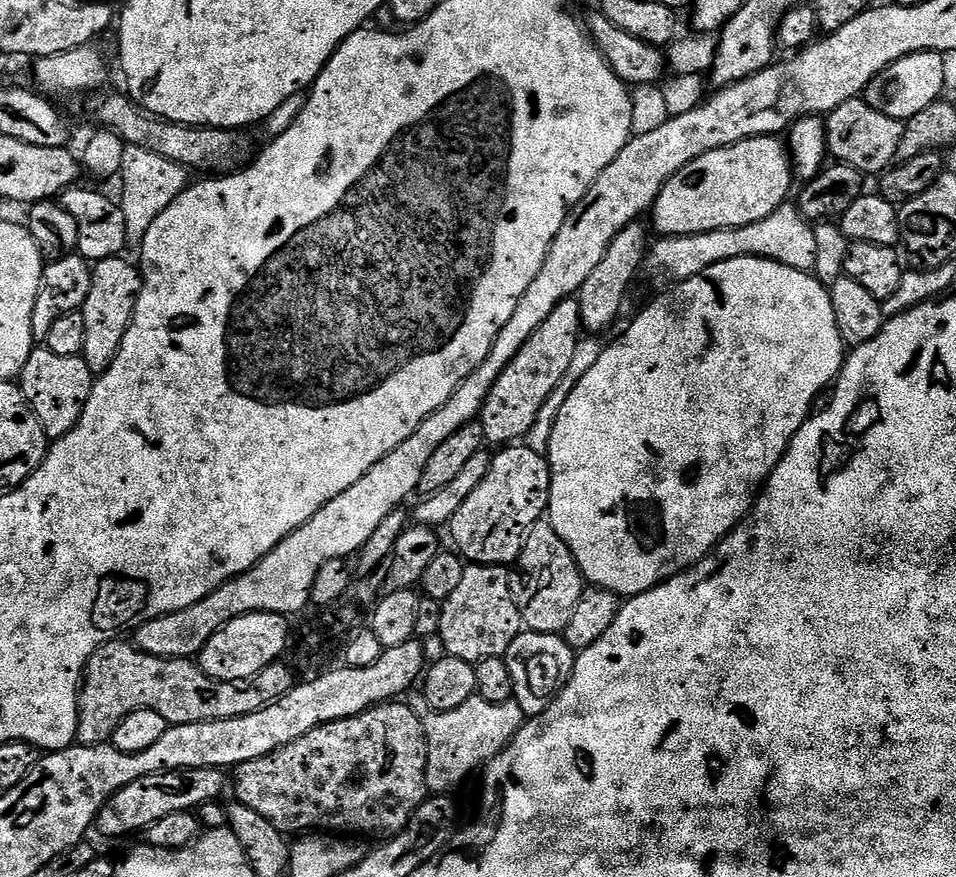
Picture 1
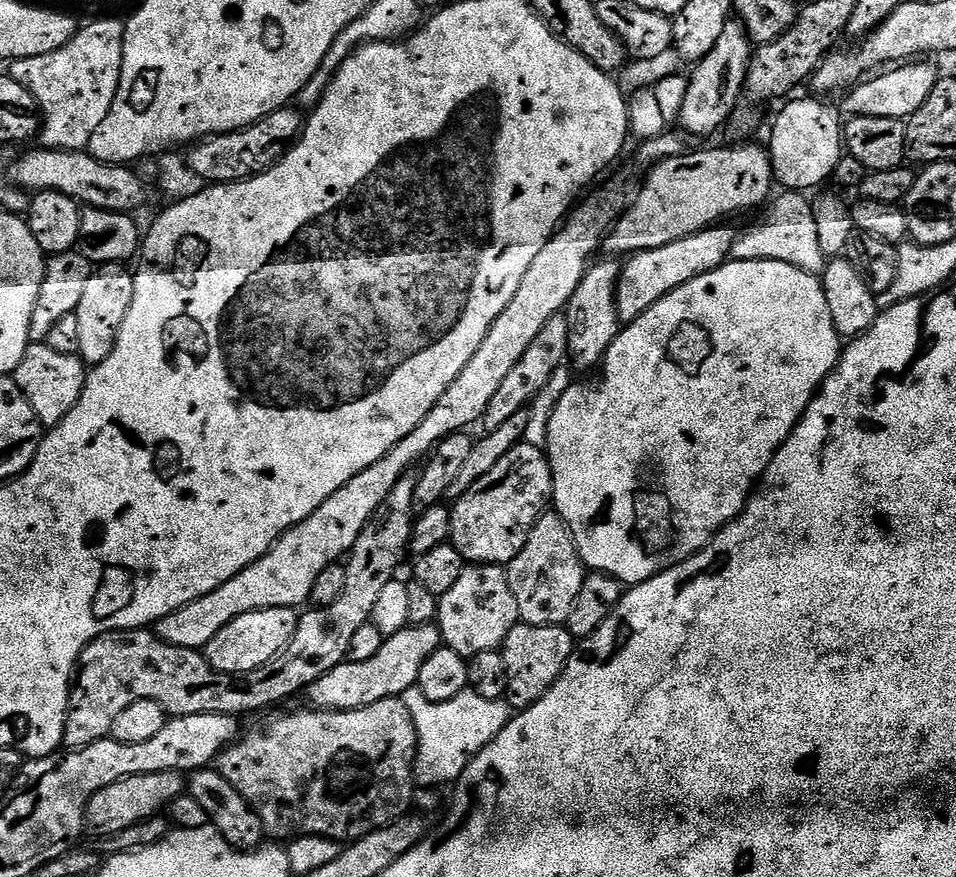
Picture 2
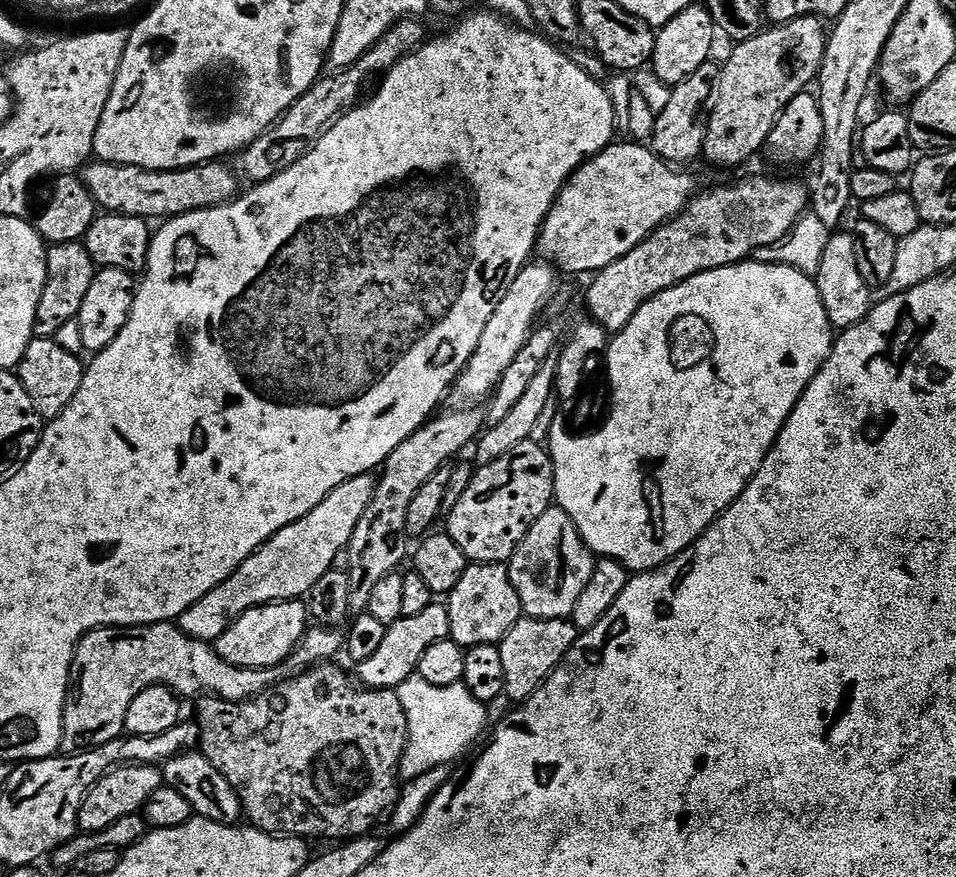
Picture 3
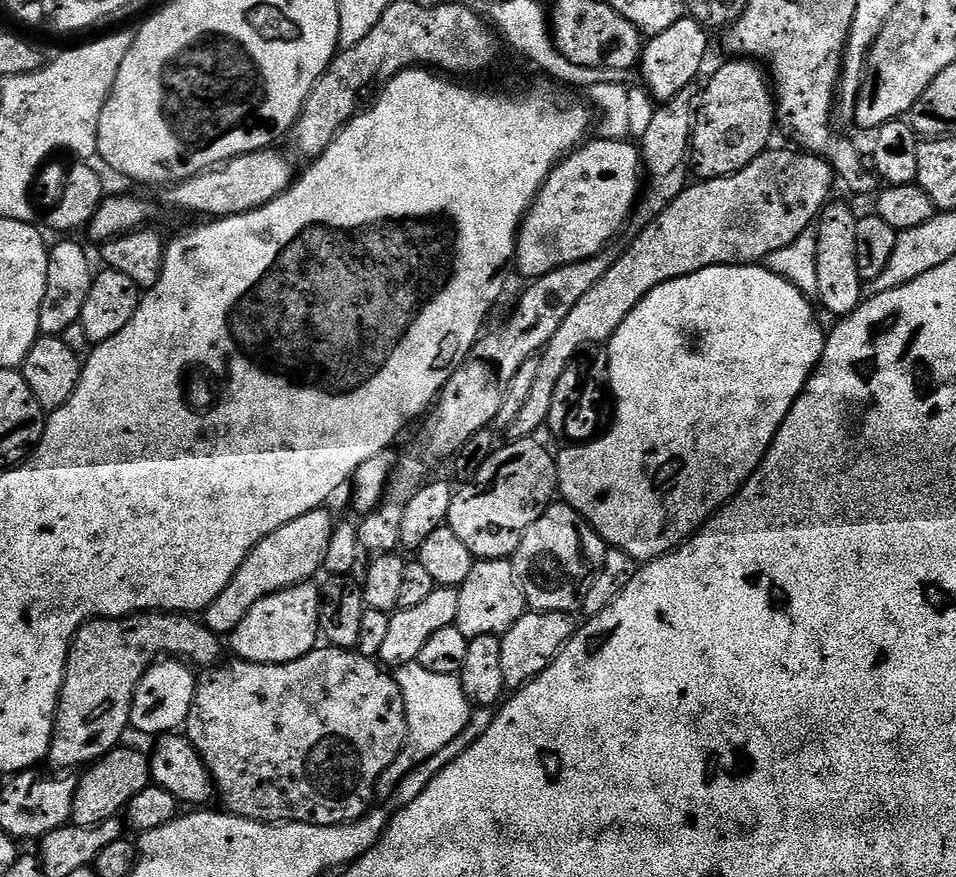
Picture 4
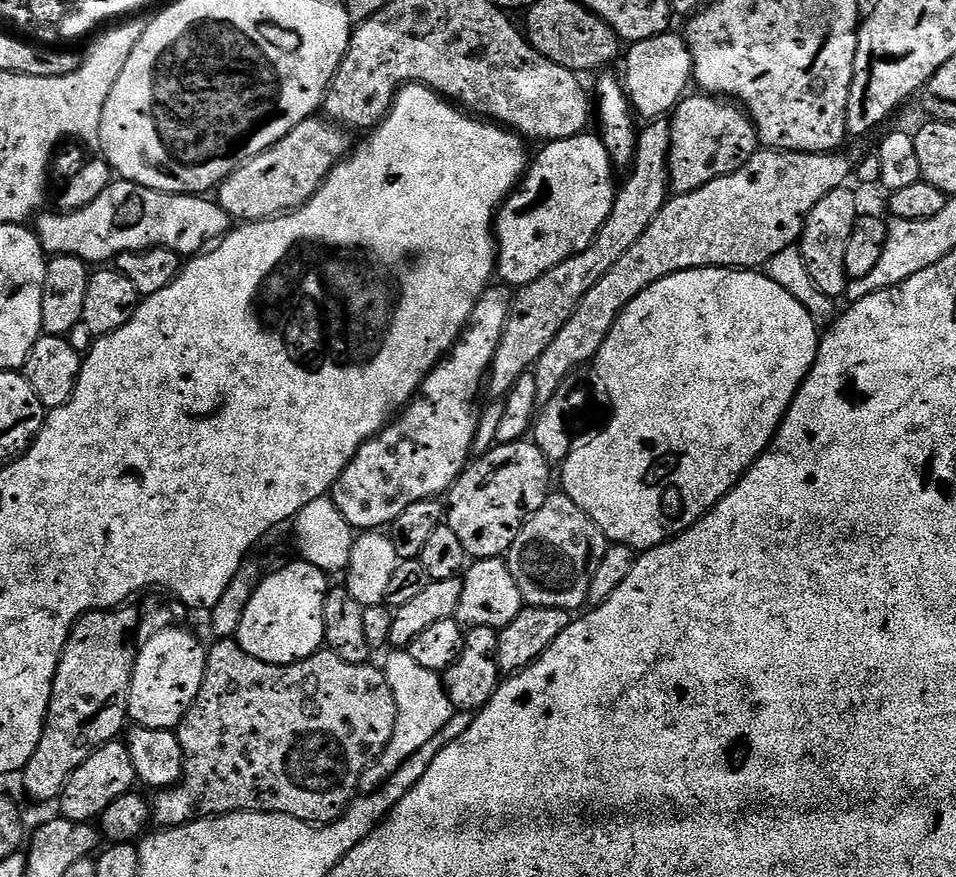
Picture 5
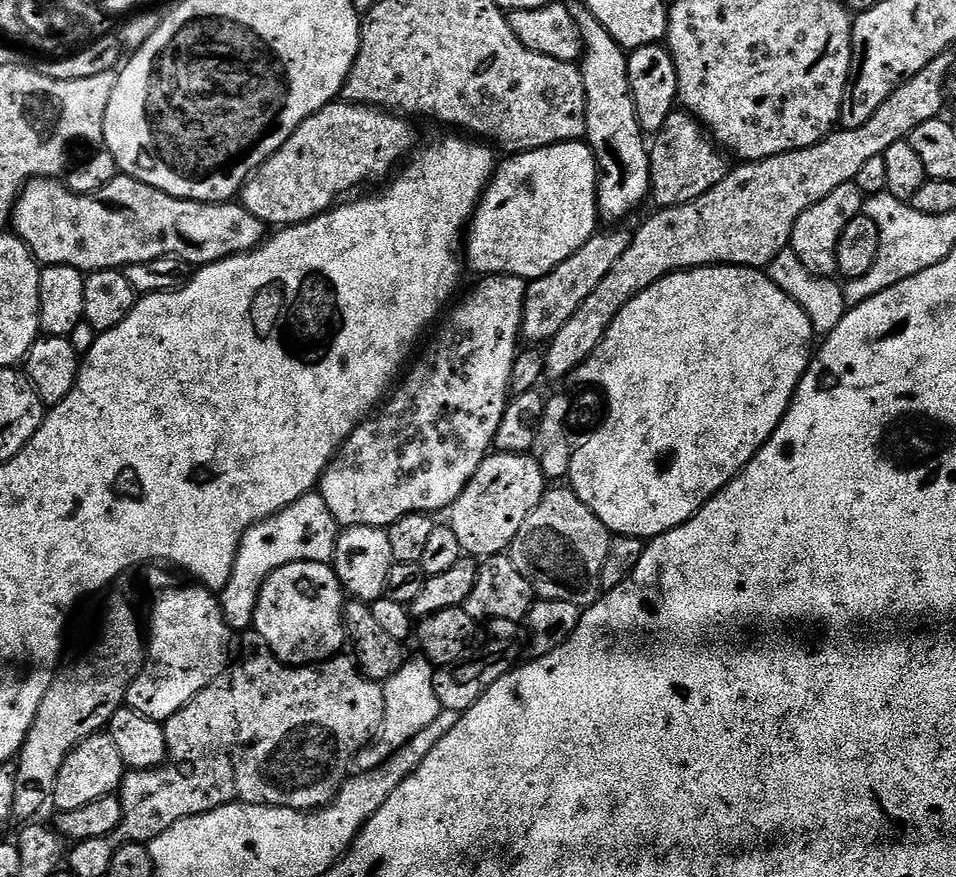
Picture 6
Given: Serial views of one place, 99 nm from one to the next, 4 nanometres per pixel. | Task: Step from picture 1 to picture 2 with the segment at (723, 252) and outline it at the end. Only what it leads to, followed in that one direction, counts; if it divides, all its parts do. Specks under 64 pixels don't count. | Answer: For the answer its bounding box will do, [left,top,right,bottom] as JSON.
[732,191,828,276]

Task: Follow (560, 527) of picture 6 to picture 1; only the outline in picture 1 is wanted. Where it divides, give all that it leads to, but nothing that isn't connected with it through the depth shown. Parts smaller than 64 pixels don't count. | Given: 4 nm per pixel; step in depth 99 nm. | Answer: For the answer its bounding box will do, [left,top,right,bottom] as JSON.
[512,518,585,633]

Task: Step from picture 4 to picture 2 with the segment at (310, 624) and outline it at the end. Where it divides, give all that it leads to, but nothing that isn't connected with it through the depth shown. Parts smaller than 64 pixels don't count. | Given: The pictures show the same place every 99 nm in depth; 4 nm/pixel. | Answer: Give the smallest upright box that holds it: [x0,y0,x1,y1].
[202,608,300,674]

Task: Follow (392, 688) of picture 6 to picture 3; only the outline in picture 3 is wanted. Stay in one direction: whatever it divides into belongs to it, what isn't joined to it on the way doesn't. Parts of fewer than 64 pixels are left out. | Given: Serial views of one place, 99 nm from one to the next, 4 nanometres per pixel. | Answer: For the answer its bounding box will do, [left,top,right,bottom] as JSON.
[394,674,489,782]

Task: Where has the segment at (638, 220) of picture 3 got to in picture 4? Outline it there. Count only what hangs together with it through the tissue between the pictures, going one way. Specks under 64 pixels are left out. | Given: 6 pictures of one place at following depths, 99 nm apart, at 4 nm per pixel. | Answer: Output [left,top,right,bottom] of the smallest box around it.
[514,139,642,278]

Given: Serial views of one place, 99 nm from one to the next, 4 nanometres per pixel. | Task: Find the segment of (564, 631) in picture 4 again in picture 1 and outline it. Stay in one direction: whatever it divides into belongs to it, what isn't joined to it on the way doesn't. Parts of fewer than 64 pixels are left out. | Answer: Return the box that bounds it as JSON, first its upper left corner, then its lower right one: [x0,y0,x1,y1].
[504,630,577,717]

